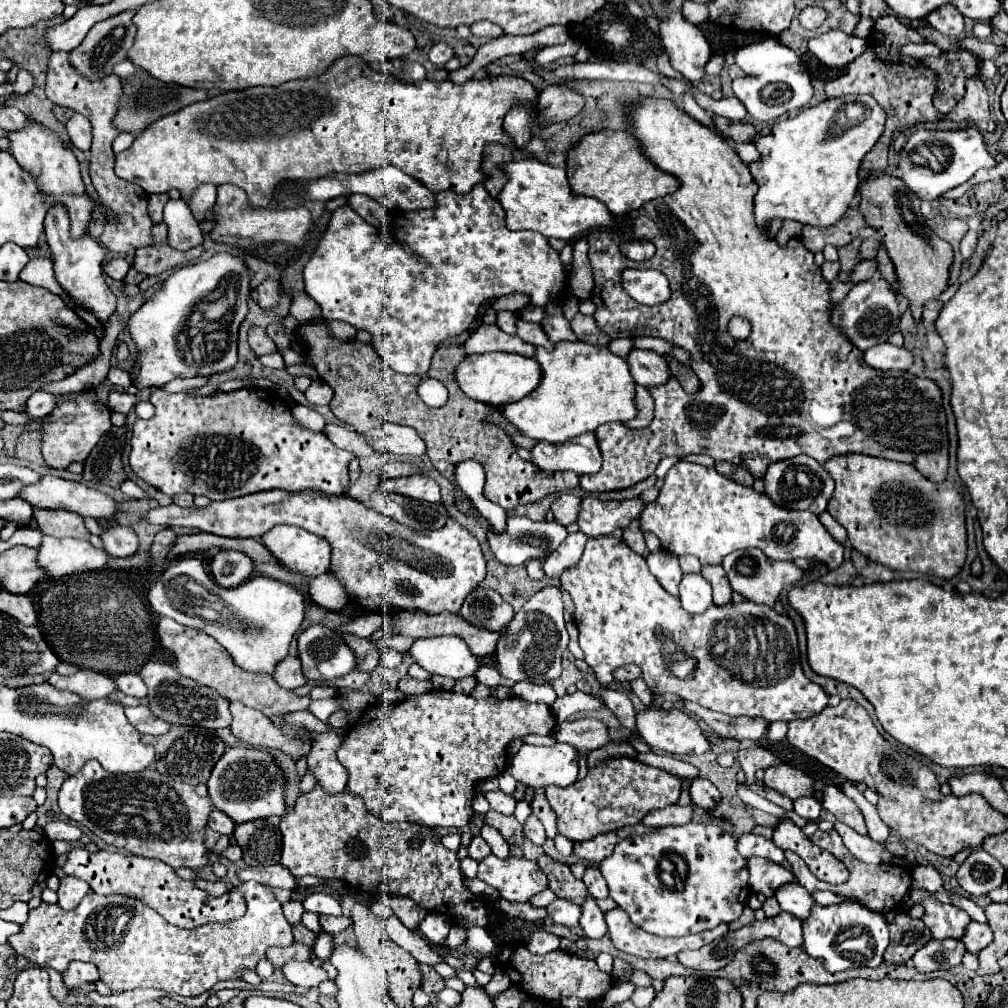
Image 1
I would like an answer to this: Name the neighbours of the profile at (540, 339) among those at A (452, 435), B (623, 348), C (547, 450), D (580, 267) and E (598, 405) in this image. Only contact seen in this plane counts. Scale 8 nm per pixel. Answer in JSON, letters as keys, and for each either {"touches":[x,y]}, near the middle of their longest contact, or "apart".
{"A":"apart","B":"apart","C":"apart","D":"apart","E":{"touches":[545,348]}}

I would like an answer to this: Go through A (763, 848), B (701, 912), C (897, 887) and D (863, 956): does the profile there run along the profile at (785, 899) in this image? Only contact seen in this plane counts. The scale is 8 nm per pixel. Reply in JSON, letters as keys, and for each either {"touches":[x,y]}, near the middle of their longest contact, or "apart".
{"A":"apart","B":"apart","C":{"touches":[803,887]},"D":{"touches":[809,913]}}

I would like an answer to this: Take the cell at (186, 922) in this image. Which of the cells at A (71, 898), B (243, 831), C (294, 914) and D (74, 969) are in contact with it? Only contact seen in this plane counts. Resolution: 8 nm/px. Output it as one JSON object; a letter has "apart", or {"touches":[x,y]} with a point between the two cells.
{"A":{"touches":[81,879]},"B":"apart","C":"apart","D":"apart"}

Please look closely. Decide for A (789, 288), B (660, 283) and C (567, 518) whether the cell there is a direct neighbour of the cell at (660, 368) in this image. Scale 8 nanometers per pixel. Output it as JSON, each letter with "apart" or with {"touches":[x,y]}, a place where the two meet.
{"A":{"touches":[660,384]},"B":"apart","C":"apart"}

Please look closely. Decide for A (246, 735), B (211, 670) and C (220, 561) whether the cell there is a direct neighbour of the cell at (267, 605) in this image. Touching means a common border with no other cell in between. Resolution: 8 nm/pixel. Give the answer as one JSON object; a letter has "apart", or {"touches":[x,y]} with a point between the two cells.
{"A":"apart","B":{"touches":[218,642]},"C":{"touches":[225,586]}}

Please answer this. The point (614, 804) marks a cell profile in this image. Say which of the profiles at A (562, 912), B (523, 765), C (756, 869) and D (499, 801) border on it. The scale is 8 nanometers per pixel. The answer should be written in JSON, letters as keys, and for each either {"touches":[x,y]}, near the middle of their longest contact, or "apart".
{"A":"apart","B":{"touches":[562,786]},"C":"apart","D":"apart"}

